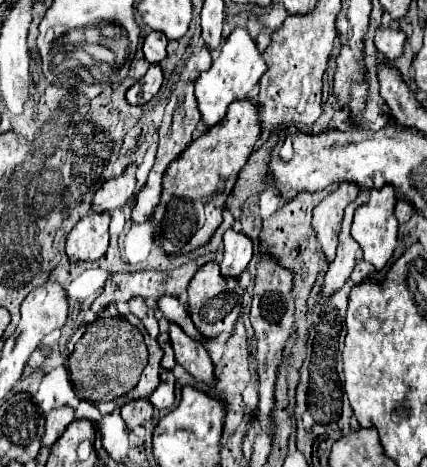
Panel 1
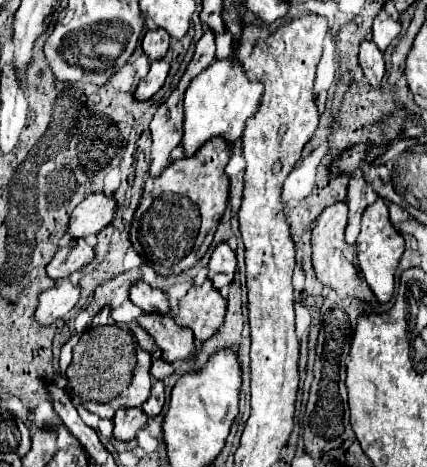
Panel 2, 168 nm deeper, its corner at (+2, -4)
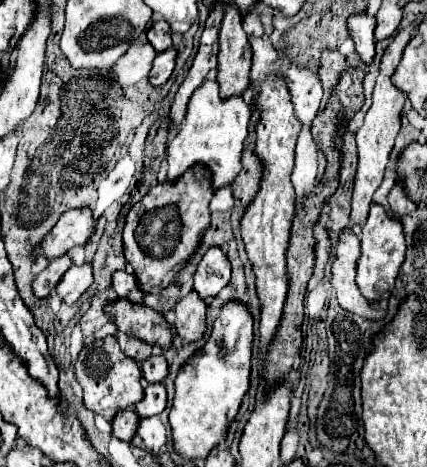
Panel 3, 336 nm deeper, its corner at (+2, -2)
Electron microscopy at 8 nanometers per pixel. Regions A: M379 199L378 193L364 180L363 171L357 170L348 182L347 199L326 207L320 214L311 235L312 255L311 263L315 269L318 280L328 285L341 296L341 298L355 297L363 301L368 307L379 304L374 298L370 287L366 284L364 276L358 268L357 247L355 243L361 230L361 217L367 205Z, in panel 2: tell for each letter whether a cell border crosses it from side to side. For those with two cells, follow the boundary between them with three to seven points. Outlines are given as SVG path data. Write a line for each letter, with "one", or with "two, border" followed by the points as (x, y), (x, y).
A: two, border (346, 201), (348, 216), (344, 229), (344, 238), (354, 245)

